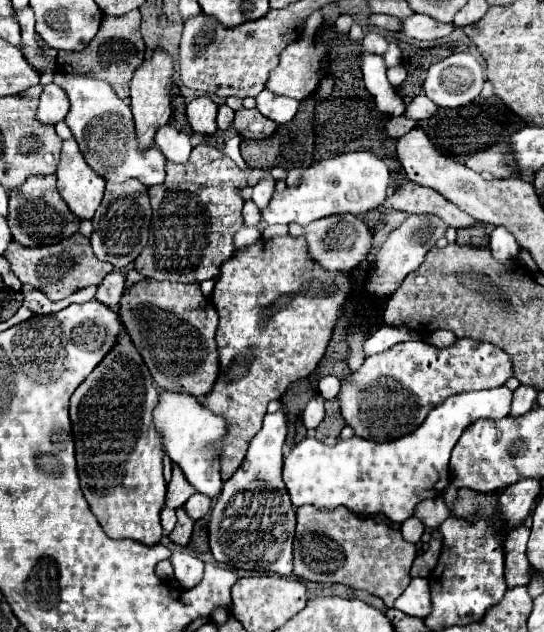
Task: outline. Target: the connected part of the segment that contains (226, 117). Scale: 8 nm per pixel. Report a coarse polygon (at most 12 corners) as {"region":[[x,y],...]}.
{"region":[[227,104],[219,106],[217,126],[225,130],[235,112]]}

